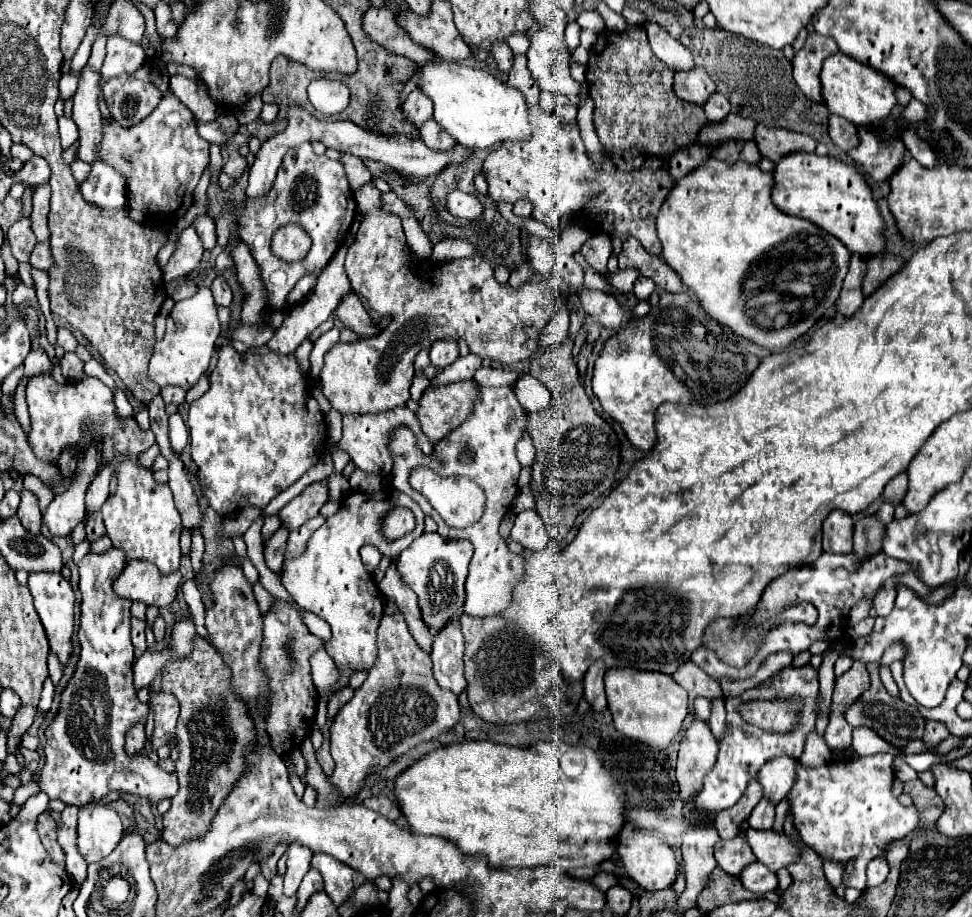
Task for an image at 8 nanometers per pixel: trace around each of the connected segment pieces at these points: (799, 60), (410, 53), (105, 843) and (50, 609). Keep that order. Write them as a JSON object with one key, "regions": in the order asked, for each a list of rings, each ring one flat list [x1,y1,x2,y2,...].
{"regions":[[[809,34,805,46,795,54,793,78,799,90,805,94,805,98,813,102,823,102,819,74,825,58,829,58,835,52,837,52,835,40,829,40,829,36,821,36,821,34]],[[371,8,363,18,363,30,383,48,393,54,405,56,415,64,427,64,435,60,435,54,419,44,415,44,409,34,399,26,393,8]],[[93,806,79,810,79,852,87,862,105,858,119,844,123,824,119,814,109,806]],[[33,572,29,574,29,590,35,598,35,610,49,638,49,646,51,646,49,650,59,658,61,670,65,670,73,652,73,606,75,606,73,588,69,580,61,576,61,572]]]}

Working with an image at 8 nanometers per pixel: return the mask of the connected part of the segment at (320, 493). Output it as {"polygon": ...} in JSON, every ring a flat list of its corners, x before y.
{"polygon":[[313,482,309,484,297,498,293,498,281,512,281,524,289,530,297,530,303,522,317,516,321,506,329,500,327,482]]}

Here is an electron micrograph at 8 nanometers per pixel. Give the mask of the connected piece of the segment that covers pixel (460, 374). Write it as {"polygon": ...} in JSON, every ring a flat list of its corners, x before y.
{"polygon":[[467,354,457,358,451,366,447,366,445,370,441,370,431,384,433,386,441,386,441,384,451,384,451,382,463,382,463,380,473,380,475,370,481,366,481,358]]}

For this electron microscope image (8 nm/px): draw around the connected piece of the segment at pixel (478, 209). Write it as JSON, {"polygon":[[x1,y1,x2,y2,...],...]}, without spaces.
{"polygon":[[453,190,447,194,447,212,453,214,455,218,465,218,465,220,479,220,483,214,483,204,477,196,461,192,461,190]]}

